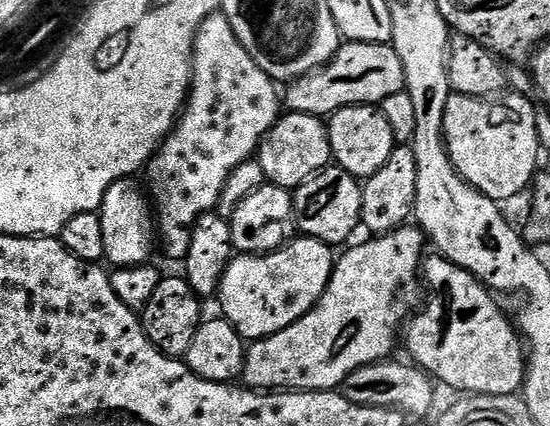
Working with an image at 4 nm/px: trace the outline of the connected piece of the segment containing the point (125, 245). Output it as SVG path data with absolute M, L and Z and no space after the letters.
M134 177L122 178L113 183L105 192L103 202L98 208L101 232L105 236L105 259L112 267L141 266L152 261L151 249L157 246L157 222L153 217L153 206L144 187L135 183Z

